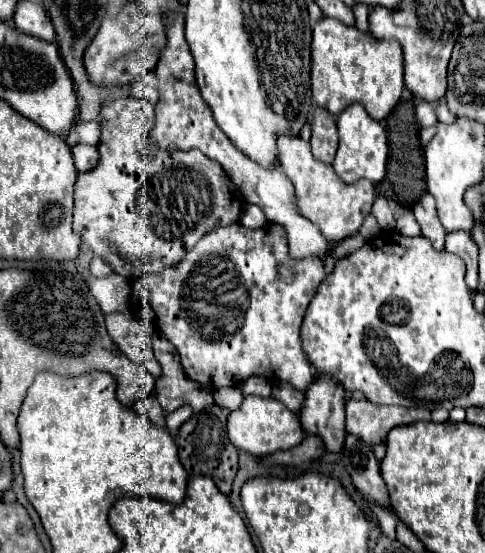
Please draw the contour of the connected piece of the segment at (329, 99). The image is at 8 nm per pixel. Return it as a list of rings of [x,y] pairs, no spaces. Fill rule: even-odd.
[[[320,18],[312,30],[312,98],[314,102],[338,116],[348,104],[360,102],[366,112],[384,120],[398,104],[404,88],[404,62],[396,40],[376,40],[356,26],[346,26],[334,18]]]

